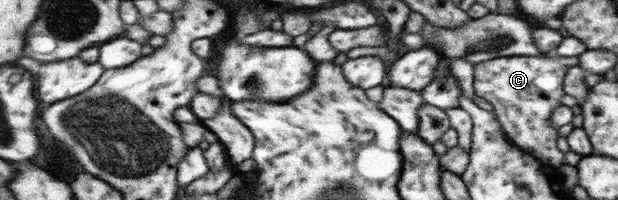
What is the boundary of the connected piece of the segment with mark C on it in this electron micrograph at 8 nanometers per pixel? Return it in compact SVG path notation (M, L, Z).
M578 56L574 57L498 57L474 65L475 93L493 106L493 112L501 122L509 140L538 161L552 168L558 168L564 155L558 147L558 137L562 131L549 123L550 114L560 105L562 79L566 70L578 66Z

